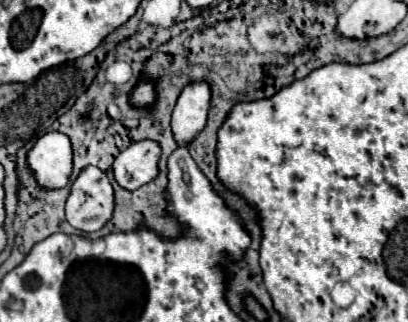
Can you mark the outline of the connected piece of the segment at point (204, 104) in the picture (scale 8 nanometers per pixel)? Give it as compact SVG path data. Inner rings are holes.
M207 83L187 85L172 113L172 133L177 134L177 137L191 137L200 133L206 125L209 99Z

